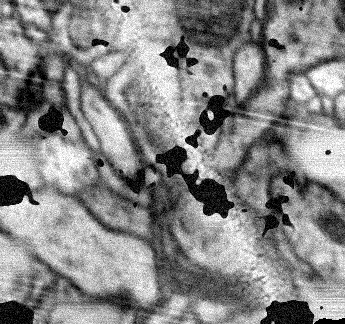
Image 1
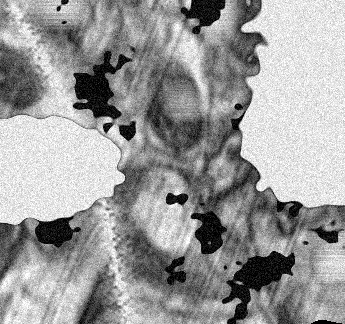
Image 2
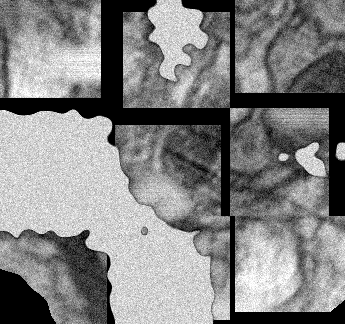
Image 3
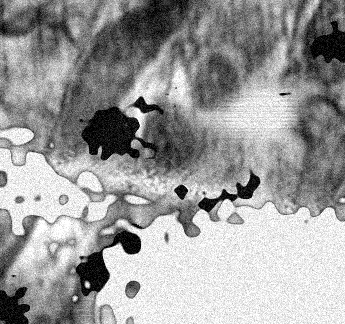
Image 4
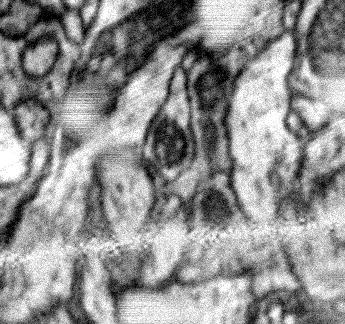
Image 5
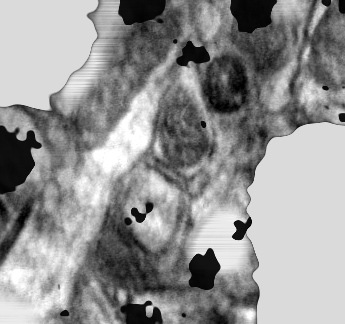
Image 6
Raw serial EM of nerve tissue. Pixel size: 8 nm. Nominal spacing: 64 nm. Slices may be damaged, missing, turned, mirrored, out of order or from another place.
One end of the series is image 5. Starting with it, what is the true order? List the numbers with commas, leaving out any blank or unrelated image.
5, 4, 6, 2, 3, 1

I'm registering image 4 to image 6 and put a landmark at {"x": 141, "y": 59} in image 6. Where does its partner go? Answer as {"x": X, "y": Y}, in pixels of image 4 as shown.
{"x": 131, "y": 58}

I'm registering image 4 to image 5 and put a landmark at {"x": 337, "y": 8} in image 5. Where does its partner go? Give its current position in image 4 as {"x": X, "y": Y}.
{"x": 337, "y": 6}

